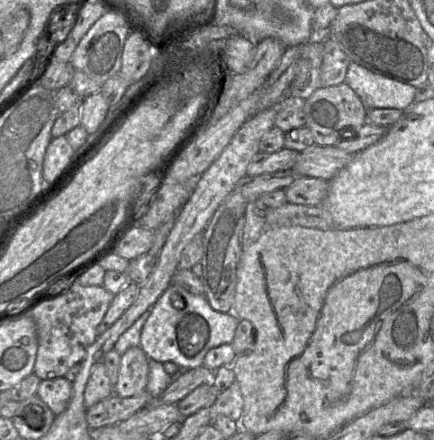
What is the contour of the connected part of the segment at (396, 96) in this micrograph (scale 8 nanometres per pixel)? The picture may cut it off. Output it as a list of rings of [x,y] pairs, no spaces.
[[[350,62],[347,69],[345,83],[357,94],[364,108],[372,110],[375,108],[390,108],[404,110],[414,103],[416,88],[414,86],[393,80],[391,78],[375,74],[368,69]]]

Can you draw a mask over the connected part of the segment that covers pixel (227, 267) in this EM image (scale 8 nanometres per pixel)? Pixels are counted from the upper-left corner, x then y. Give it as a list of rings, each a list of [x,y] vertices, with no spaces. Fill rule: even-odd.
[[[232,193],[220,204],[215,211],[203,235],[203,255],[201,280],[204,295],[211,308],[217,312],[232,312],[237,284],[237,266],[243,248],[241,244],[242,229],[247,201],[238,193]]]

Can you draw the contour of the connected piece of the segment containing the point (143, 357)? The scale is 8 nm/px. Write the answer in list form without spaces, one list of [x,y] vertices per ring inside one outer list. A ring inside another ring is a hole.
[[[141,347],[127,349],[120,360],[117,383],[114,394],[122,397],[133,397],[146,391],[148,382],[148,357]]]

